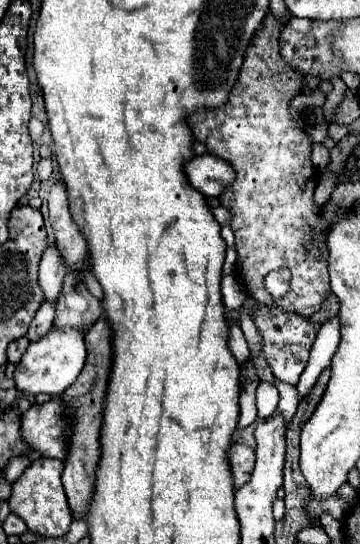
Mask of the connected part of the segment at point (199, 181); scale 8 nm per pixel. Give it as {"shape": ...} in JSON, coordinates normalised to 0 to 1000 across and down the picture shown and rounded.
{"shape":[[[594,285],[539,289],[511,311],[533,344],[572,362],[611,362],[656,329],[650,307]]]}

